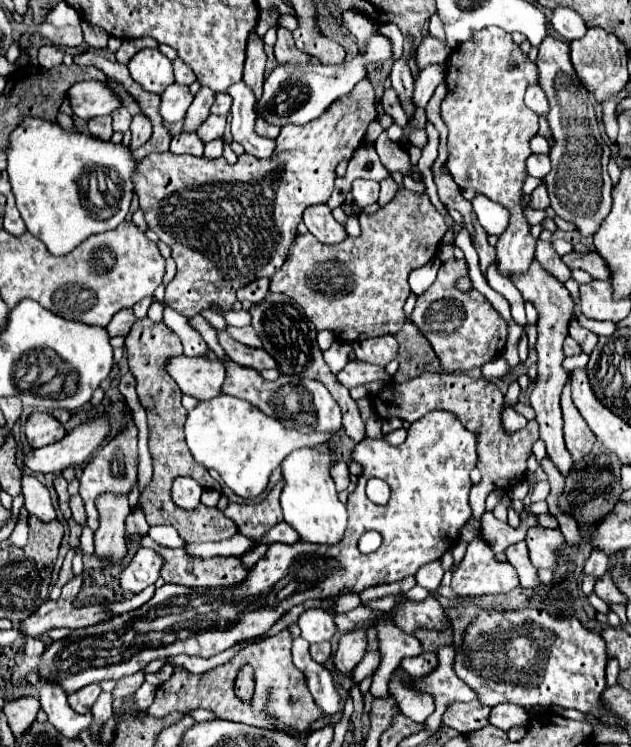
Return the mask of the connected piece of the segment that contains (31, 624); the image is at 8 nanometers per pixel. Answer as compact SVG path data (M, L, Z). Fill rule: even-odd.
M74 577L70 583L64 585L58 601L44 601L32 617L20 623L20 631L24 637L40 637L56 627L80 629L94 625L98 621L108 619L108 611L102 605L88 605L88 607L74 607L72 604L82 585L82 577Z

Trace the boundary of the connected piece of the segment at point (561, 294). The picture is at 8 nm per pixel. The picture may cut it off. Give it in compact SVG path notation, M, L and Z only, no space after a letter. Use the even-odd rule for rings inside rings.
M534 261L530 265L530 271L526 271L524 275L516 275L512 277L512 283L516 285L516 289L522 293L522 297L526 301L532 301L532 305L538 311L538 343L536 343L536 353L538 353L538 377L534 381L534 389L530 393L530 407L536 413L536 421L540 425L540 439L544 439L546 443L546 451L552 457L554 465L558 467L558 471L564 475L572 469L574 461L572 455L568 453L568 449L564 447L564 435L562 435L562 411L560 411L560 393L562 387L566 383L568 371L562 367L562 361L566 359L562 343L568 335L568 321L572 317L572 297L568 293L568 289L556 281L552 275L548 275L538 261Z

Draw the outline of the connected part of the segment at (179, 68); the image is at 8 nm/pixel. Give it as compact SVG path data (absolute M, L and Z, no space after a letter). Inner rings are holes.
M174 59L174 75L176 75L176 83L180 85L192 85L196 81L194 71L190 69L190 65L186 65L182 59Z

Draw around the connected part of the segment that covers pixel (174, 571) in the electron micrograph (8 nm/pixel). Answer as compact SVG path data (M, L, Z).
M148 535L142 539L142 545L154 549L156 553L160 553L166 559L166 565L162 569L162 579L166 583L174 583L174 585L186 585L186 587L208 587L208 589L224 589L224 587L236 587L240 583L244 583L244 579L248 579L250 567L242 565L242 561L228 561L228 557L210 557L210 559L198 559L192 555L182 555L177 553L179 549L166 549L162 545L158 545Z

